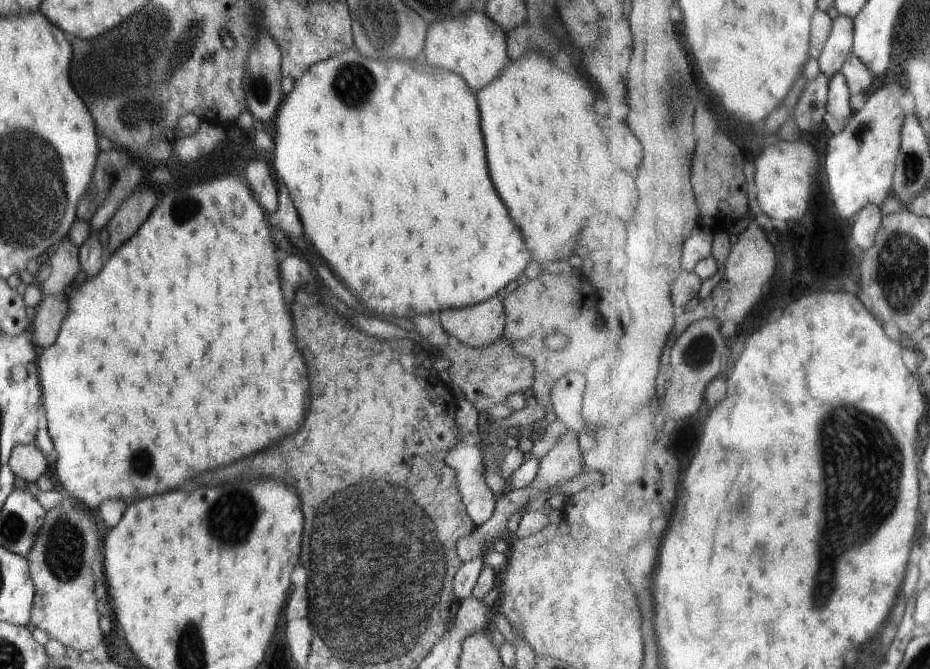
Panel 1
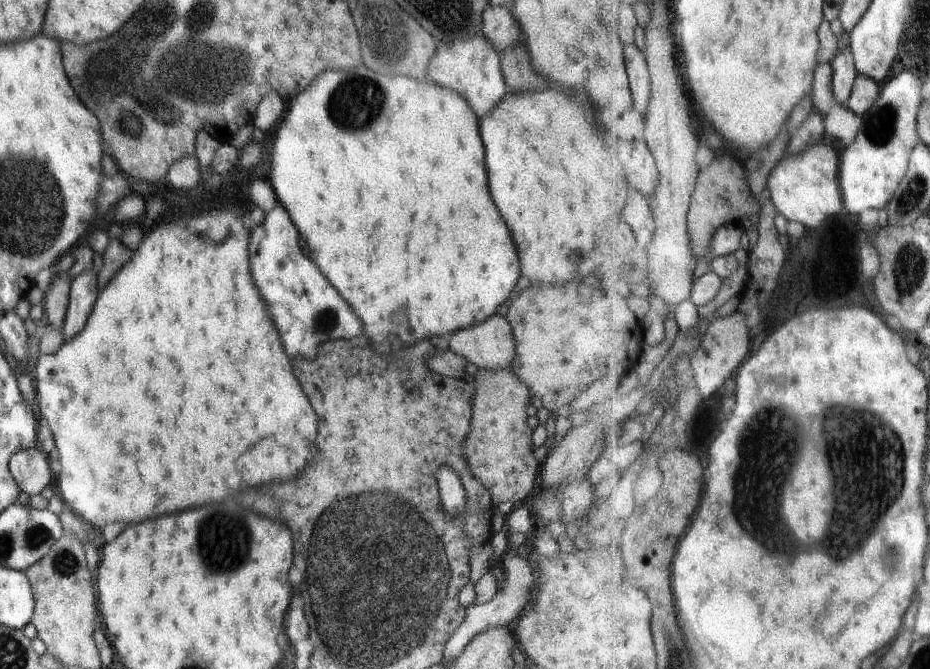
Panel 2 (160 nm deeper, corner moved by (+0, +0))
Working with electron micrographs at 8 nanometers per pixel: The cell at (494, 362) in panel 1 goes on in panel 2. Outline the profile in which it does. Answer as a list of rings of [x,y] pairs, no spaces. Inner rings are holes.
[[[510,368],[478,370],[478,376],[472,377],[471,381],[476,388],[475,400],[471,429],[463,446],[463,457],[469,466],[471,480],[477,478],[486,487],[494,504],[528,502],[537,490],[542,466],[533,453],[533,429],[526,423],[526,404],[532,396],[528,387]]]

